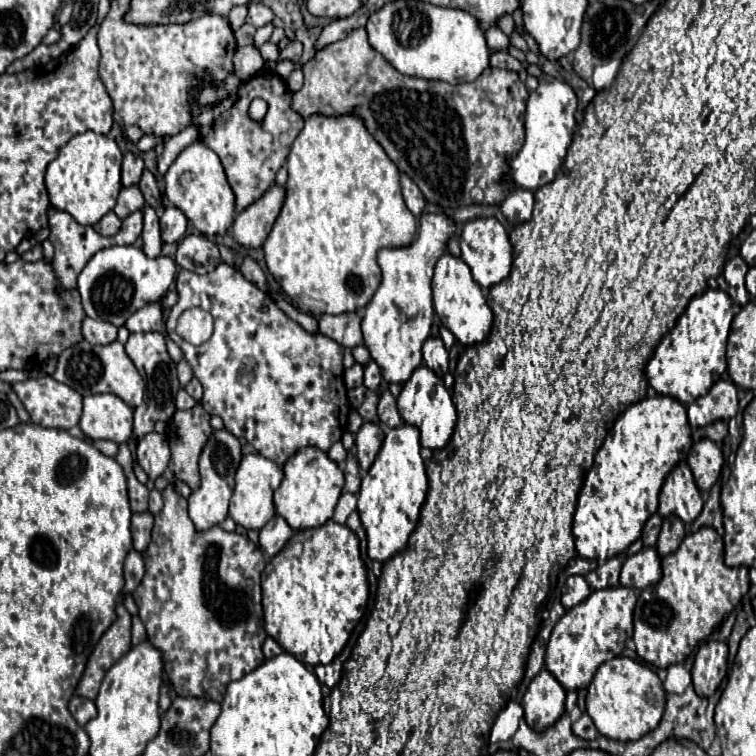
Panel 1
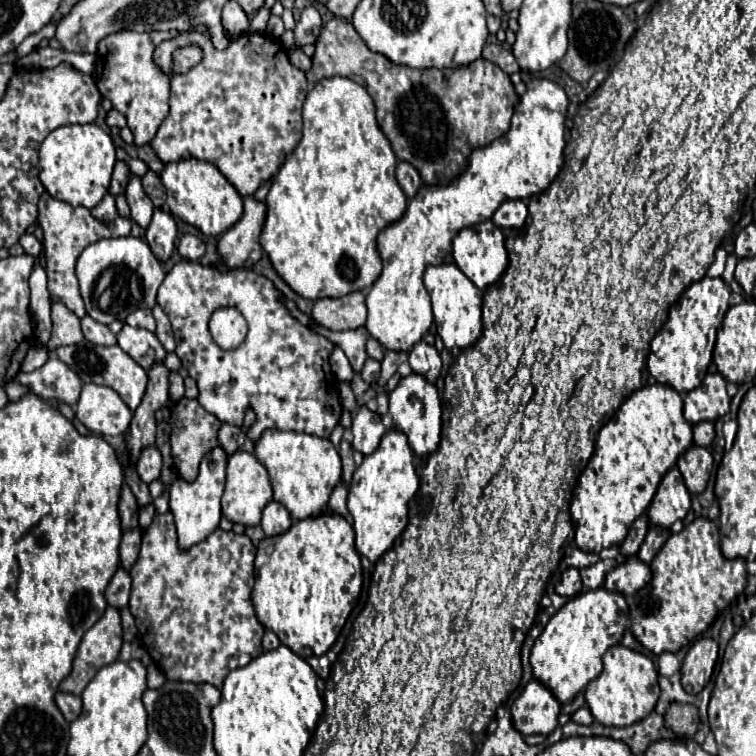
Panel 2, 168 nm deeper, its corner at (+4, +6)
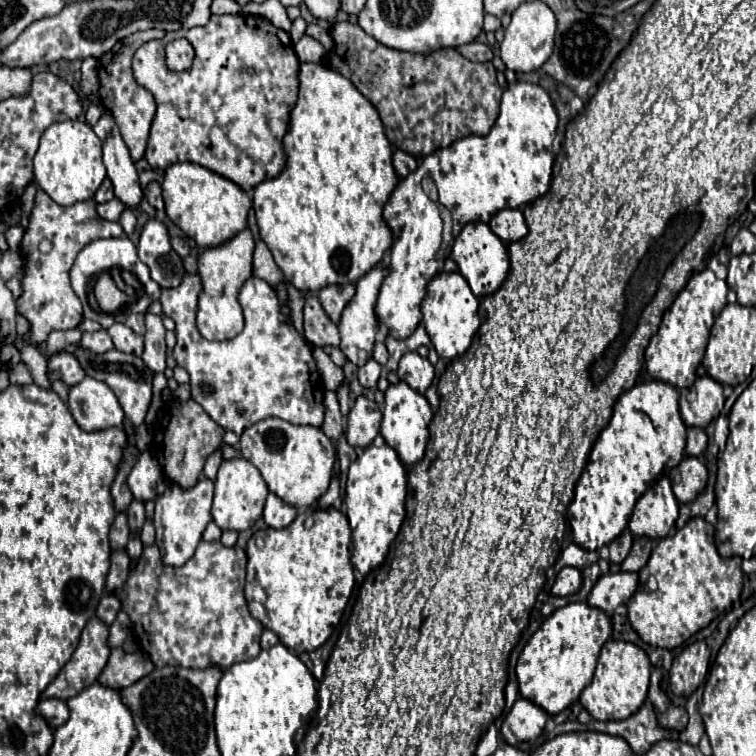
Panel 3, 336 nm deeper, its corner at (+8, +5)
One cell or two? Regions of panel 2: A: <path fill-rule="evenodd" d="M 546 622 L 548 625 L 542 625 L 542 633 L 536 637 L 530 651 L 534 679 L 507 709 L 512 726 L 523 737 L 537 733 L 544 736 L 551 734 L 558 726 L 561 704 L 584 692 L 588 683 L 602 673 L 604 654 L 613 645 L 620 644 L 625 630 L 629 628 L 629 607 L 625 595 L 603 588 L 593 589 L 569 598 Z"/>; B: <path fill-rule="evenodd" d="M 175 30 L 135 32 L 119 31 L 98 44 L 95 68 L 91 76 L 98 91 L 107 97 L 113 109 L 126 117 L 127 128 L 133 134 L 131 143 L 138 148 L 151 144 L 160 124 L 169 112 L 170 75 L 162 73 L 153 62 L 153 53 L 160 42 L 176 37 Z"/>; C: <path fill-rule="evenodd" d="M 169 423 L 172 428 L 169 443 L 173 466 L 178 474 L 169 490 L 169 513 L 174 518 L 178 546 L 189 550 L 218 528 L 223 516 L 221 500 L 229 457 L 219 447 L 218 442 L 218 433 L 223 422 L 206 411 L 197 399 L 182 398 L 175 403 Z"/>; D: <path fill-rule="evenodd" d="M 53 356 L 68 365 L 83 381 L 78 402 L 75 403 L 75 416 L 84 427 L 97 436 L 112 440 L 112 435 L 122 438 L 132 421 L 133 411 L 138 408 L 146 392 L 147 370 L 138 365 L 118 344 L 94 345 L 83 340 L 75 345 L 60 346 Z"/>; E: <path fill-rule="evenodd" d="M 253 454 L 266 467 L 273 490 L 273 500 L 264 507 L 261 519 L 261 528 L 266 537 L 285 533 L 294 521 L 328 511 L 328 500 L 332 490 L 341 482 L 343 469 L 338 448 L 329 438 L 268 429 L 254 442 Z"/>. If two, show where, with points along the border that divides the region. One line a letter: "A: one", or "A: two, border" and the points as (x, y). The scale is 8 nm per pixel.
A: two, border (534, 679), (539, 681), (561, 703)
B: one
C: two, border (218, 446), (216, 445), (200, 461), (194, 480), (188, 481), (178, 477)
D: two, border (83, 384), (95, 382), (109, 386), (132, 412)
E: two, border (273, 500), (278, 501), (294, 520)

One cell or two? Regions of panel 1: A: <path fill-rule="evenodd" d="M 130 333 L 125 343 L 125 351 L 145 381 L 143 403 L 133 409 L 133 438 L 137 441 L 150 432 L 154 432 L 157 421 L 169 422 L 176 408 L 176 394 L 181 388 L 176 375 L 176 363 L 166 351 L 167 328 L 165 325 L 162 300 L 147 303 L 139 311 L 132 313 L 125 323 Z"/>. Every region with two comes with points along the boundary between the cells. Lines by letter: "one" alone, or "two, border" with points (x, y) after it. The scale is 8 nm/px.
A: two, border (130, 333), (157, 331), (165, 336)

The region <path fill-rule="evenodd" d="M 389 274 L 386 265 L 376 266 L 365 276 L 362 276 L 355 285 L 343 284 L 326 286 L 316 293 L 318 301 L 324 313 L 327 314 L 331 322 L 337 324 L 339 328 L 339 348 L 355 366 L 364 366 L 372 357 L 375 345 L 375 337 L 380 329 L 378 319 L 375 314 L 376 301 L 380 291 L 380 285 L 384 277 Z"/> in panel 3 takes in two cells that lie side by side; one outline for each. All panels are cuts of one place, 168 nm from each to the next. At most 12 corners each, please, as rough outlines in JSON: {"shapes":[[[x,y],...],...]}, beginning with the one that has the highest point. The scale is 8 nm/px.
{"shapes":[[[376,266],[355,284],[344,308],[339,348],[355,366],[372,357],[375,314],[389,274]],[[353,284],[326,286],[316,293],[324,313],[338,324],[356,294]]]}

